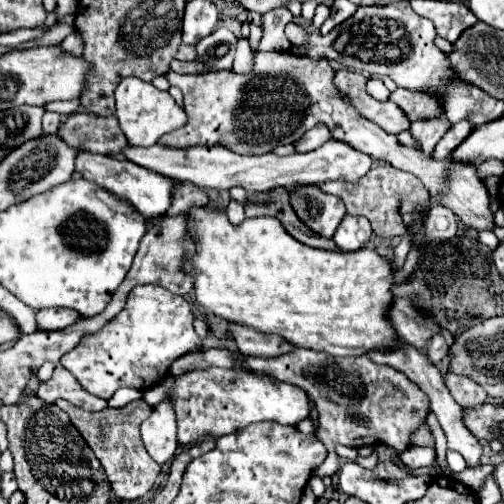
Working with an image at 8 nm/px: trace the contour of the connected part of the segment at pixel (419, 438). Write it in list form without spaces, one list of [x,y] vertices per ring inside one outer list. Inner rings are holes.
[[[424,424],[424,428],[420,428],[420,430],[412,436],[412,442],[414,442],[414,446],[434,446],[434,438],[432,438],[430,428]]]

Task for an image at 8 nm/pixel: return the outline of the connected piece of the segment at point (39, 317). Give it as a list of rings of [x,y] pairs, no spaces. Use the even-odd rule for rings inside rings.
[[[42,308],[36,312],[36,322],[40,330],[62,330],[72,326],[80,314],[70,308]]]

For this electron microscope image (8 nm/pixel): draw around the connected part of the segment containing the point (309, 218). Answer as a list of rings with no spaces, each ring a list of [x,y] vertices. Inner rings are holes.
[[[316,184],[312,186],[296,186],[290,192],[290,204],[298,218],[316,234],[324,238],[332,238],[338,224],[342,222],[346,208],[340,198],[334,194],[326,194],[318,190]]]

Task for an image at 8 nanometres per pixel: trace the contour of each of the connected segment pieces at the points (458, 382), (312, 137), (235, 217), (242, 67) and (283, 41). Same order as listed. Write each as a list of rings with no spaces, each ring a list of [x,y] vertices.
[[[446,372],[444,378],[452,398],[464,408],[464,410],[472,410],[474,406],[482,406],[488,398],[488,394],[484,392],[484,388],[480,384],[476,384],[474,380],[466,378],[466,376],[458,376],[452,372]]]
[[[318,124],[312,130],[308,130],[298,142],[294,142],[294,148],[296,148],[296,152],[312,152],[312,150],[320,148],[322,144],[326,144],[328,140],[332,140],[328,126]]]
[[[230,200],[228,208],[226,208],[226,214],[228,214],[228,220],[232,224],[240,224],[244,220],[244,206],[240,202],[236,202],[236,200]]]
[[[242,38],[238,42],[238,50],[236,50],[236,60],[234,60],[234,66],[232,70],[238,72],[238,74],[248,74],[252,72],[252,66],[254,66],[254,52],[250,50],[250,44],[246,38]]]
[[[276,8],[262,14],[262,30],[264,36],[260,40],[259,51],[288,51],[290,42],[284,34],[284,26],[292,22],[292,14],[288,8]]]

